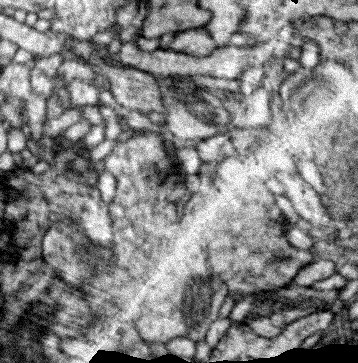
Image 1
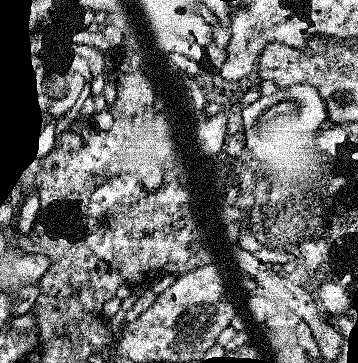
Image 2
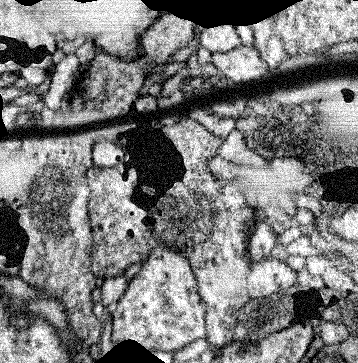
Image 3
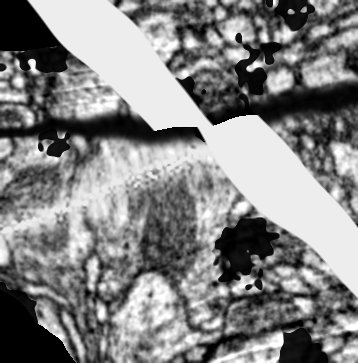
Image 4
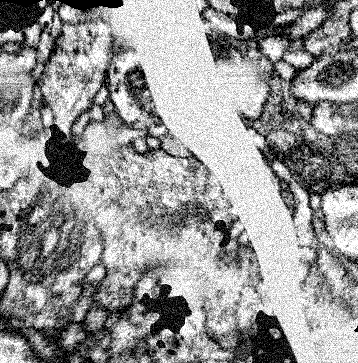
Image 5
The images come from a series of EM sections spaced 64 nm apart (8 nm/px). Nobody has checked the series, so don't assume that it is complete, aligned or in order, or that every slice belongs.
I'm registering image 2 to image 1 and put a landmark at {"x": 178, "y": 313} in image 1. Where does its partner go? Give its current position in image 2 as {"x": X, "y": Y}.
{"x": 168, "y": 334}

